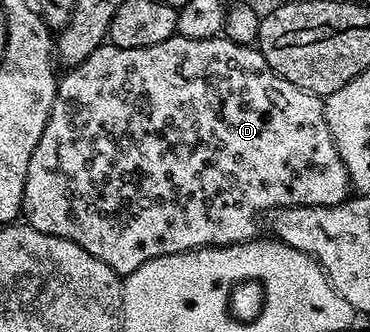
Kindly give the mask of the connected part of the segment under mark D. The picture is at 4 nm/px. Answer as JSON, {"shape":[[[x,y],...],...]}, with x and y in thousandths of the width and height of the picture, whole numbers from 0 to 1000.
{"shape":[[[595,102],[557,120],[527,120],[524,114],[473,105],[462,108],[449,127],[427,127],[427,139],[384,139],[381,145],[322,145],[297,127],[284,127],[254,151],[254,163],[243,163],[243,175],[232,175],[211,196],[186,202],[176,217],[184,220],[176,229],[170,220],[159,232],[151,259],[151,292],[141,310],[135,355],[114,392],[114,416],[103,416],[103,440],[92,440],[92,464],[81,464],[81,500],[70,512],[59,651],[92,693],[114,693],[114,705],[146,705],[157,717],[178,717],[189,729],[222,741],[222,753],[232,753],[243,765],[254,765],[254,777],[286,789],[286,801],[297,801],[297,813],[308,813],[314,828],[327,837],[346,831],[362,813],[373,813],[373,801],[405,789],[405,777],[427,777],[449,765],[481,765],[484,759],[516,759],[524,747],[603,747],[622,735],[651,735],[659,723],[678,723],[695,708],[692,648],[700,654],[735,627],[795,623],[808,614],[919,614],[930,602],[943,599],[946,545],[941,539],[941,503],[924,488],[914,452],[897,425],[892,392],[881,380],[873,298],[846,283],[846,277],[830,277],[784,247],[773,247],[773,235],[762,235],[724,196],[700,142],[622,127],[619,120],[608,120],[603,105]]]}

